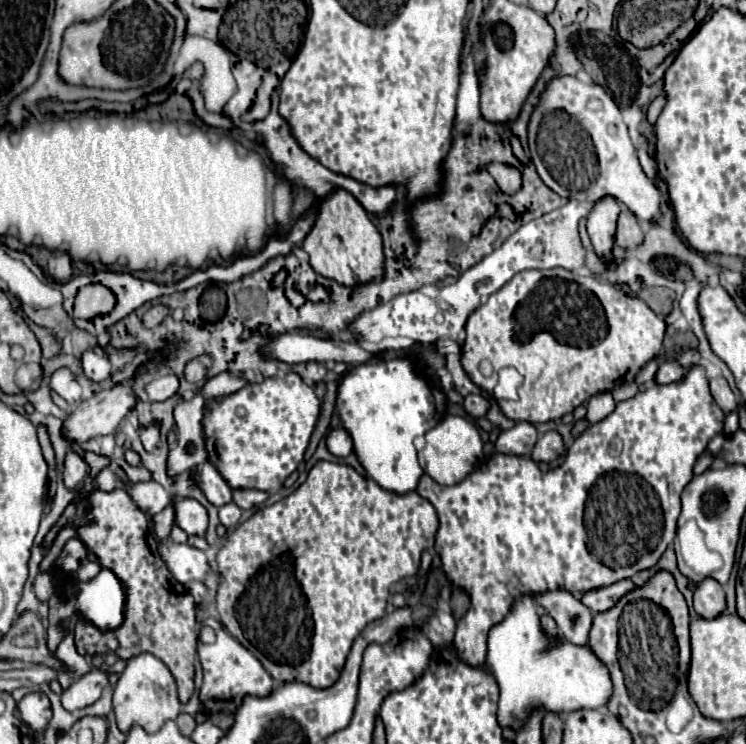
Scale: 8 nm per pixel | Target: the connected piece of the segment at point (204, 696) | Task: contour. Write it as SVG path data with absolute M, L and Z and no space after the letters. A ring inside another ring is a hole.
M208 617L204 625L212 627L216 633L216 641L210 645L198 641L198 655L200 655L200 663L204 671L204 683L200 689L200 701L204 709L208 713L220 713L220 711L234 713L246 695L268 697L268 693L272 693L274 679L262 667L262 663L246 647L242 647L216 619Z

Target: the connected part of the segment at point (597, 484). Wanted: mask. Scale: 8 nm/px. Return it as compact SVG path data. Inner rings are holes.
M694 365L686 377L682 381L670 383L670 385L654 385L646 391L636 393L632 399L622 401L616 405L614 413L610 413L606 419L590 425L568 449L568 455L564 459L564 463L552 471L540 471L536 467L536 463L532 459L526 457L512 457L512 455L502 455L502 453L494 453L492 457L488 457L478 469L474 469L464 481L456 483L456 485L438 485L434 479L430 479L428 475L422 475L420 483L418 483L418 493L422 497L426 497L440 519L440 529L436 533L436 549L442 557L442 565L446 575L450 577L452 583L456 583L458 587L462 587L464 591L470 593L470 609L468 613L458 621L456 627L456 637L454 637L454 647L458 651L458 655L462 657L462 661L466 661L468 665L484 665L484 657L486 657L486 645L488 645L488 629L492 629L492 625L498 625L506 615L506 611L510 609L514 597L518 593L534 593L534 595L542 595L546 591L554 591L554 589L566 589L572 595L580 595L580 593L588 593L588 589L600 589L604 585L612 585L612 581L622 581L628 577L634 577L640 571L652 569L660 557L664 555L664 551L668 549L668 545L672 543L674 535L676 535L676 519L680 515L680 493L682 489L688 485L688 481L692 479L694 471L694 463L698 459L698 455L706 449L706 445L714 435L722 433L722 421L724 421L724 411L716 405L716 401L710 395L708 389L708 379L704 373L704 367ZM620 439L622 441L622 451L612 451L614 441Z

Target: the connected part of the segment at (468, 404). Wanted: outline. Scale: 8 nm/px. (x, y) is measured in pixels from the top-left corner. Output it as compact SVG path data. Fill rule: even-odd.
M470 394L464 398L463 406L467 415L477 422L479 418L486 415L490 403L480 394Z

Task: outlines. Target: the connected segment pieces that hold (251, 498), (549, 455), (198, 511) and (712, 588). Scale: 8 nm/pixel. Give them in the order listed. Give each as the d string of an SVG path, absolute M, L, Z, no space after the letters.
M234 489L234 503L240 509L252 509L256 505L260 505L268 495L256 489Z
M548 431L548 433L544 433L544 437L540 435L538 443L534 445L532 459L534 459L534 461L550 463L550 461L554 461L558 455L562 455L562 453L564 453L562 435L560 435L558 431Z
M174 499L174 523L188 535L204 537L208 527L208 513L196 499Z
M712 577L704 579L696 591L694 591L694 611L704 619L714 619L720 613L724 613L726 607L726 595L718 581Z

